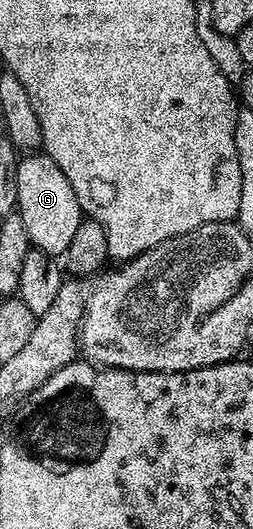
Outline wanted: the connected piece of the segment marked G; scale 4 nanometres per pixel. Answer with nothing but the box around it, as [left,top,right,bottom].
[16,152,82,255]

